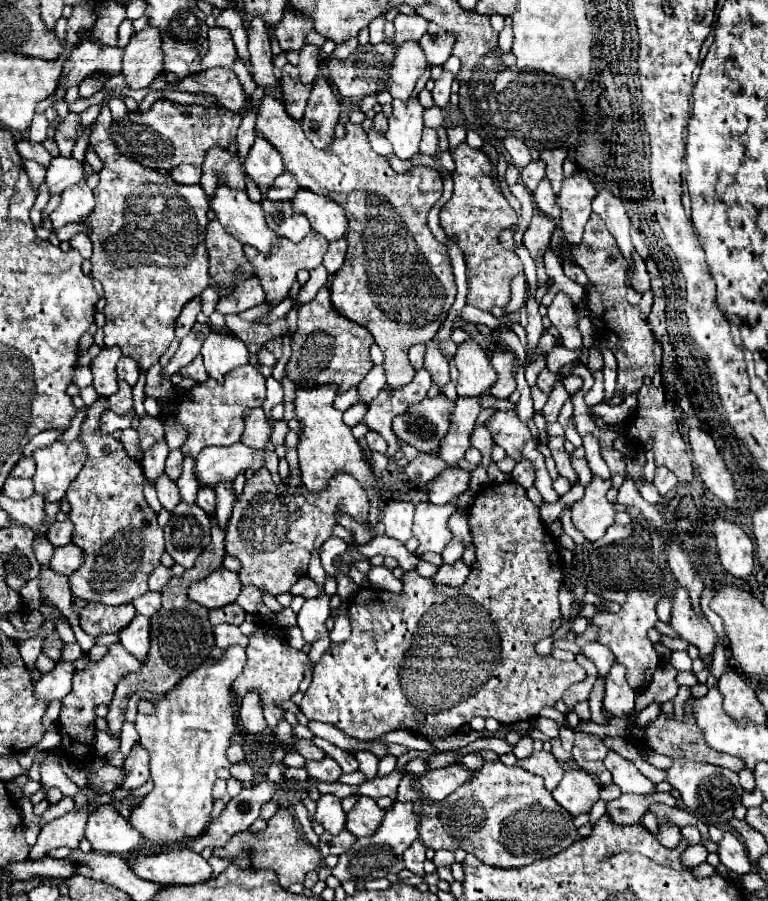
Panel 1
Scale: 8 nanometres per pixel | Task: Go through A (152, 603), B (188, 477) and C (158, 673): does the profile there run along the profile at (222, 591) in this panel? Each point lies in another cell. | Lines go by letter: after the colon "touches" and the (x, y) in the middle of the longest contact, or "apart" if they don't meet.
A: apart
B: apart
C: touches (195, 582)

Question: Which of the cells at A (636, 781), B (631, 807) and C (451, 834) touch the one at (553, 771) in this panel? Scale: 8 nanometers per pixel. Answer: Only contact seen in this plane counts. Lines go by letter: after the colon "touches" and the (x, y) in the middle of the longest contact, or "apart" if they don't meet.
A: apart
B: apart
C: touches (536, 775)

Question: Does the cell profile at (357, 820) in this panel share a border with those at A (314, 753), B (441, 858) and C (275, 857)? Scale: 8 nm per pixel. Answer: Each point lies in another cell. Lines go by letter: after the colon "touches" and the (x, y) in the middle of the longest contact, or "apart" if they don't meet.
A: apart
B: apart
C: touches (350, 832)

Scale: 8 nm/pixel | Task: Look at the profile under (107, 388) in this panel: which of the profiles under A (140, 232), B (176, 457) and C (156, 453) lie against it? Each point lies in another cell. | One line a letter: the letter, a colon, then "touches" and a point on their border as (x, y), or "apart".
A: touches (116, 347)
B: apart
C: apart

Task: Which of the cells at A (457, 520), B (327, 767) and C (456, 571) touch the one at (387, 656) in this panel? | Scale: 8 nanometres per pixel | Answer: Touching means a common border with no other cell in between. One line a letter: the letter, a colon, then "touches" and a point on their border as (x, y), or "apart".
A: touches (468, 527)
B: apart
C: touches (451, 586)

